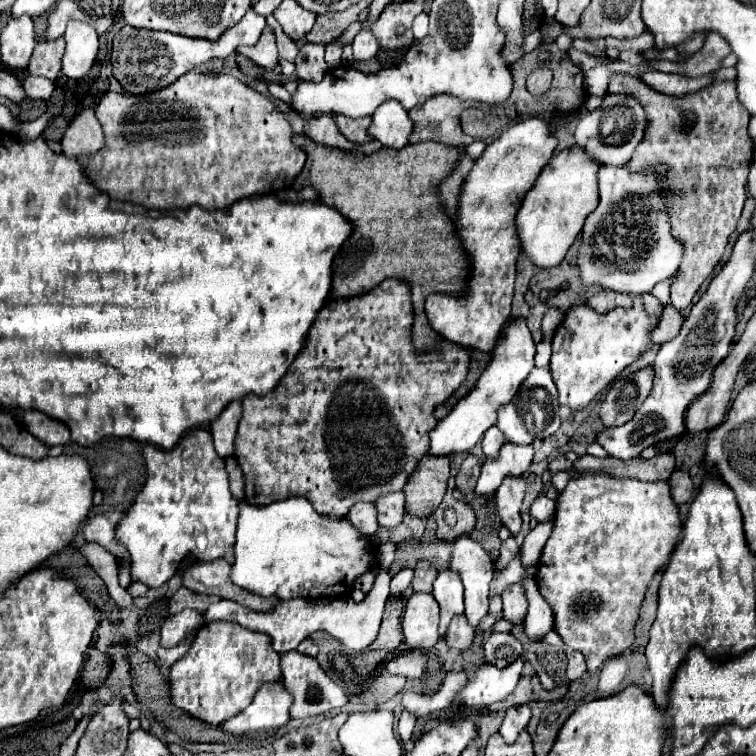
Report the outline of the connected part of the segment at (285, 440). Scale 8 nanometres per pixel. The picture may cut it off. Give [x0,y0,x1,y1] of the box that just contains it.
[236,278,470,518]

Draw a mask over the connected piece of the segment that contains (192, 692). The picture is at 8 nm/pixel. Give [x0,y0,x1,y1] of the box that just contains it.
[170,620,280,726]

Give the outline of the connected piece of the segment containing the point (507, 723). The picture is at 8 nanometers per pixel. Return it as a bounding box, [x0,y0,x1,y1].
[498,704,530,744]

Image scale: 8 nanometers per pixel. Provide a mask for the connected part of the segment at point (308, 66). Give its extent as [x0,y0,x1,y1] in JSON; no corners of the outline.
[296,44,328,80]

